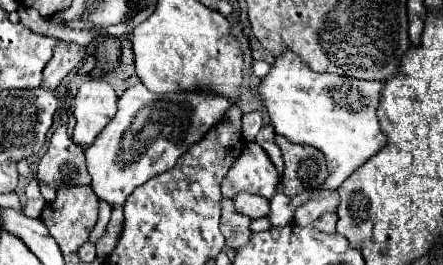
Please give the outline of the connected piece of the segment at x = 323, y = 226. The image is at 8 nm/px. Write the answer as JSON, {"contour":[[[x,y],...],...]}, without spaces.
{"contour":[[[323,214],[319,220],[313,222],[313,226],[321,232],[335,232],[335,224],[337,224],[337,216],[335,214]]]}

